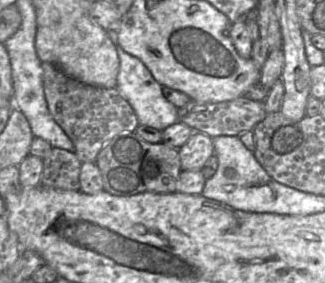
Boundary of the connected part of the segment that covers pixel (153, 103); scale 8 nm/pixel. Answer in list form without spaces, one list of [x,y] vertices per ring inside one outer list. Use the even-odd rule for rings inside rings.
[[[108,29],[107,34],[114,44],[119,57],[119,72],[116,88],[133,108],[140,125],[164,130],[178,121],[178,108],[163,95],[161,86],[146,65],[137,57],[130,55],[119,45],[117,30]]]

